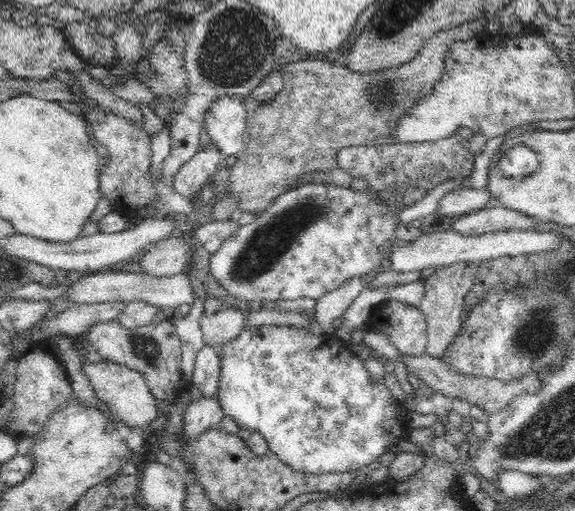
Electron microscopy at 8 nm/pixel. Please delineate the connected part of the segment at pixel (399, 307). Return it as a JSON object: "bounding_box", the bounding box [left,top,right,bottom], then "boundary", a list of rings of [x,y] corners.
{"bounding_box":[368,301,427,355],"boundary":[[[387,301],[373,310],[368,325],[387,335],[403,355],[423,355],[427,347],[427,322],[419,306]]]}

